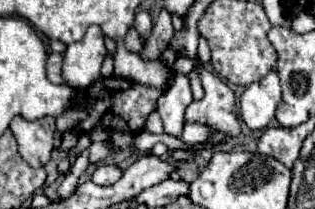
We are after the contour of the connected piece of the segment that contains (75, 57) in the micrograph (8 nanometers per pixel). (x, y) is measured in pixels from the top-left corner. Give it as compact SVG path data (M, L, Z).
M91 25L85 37L67 45L63 53L63 83L71 89L89 87L101 77L101 63L107 55L103 45L103 33L97 25Z

